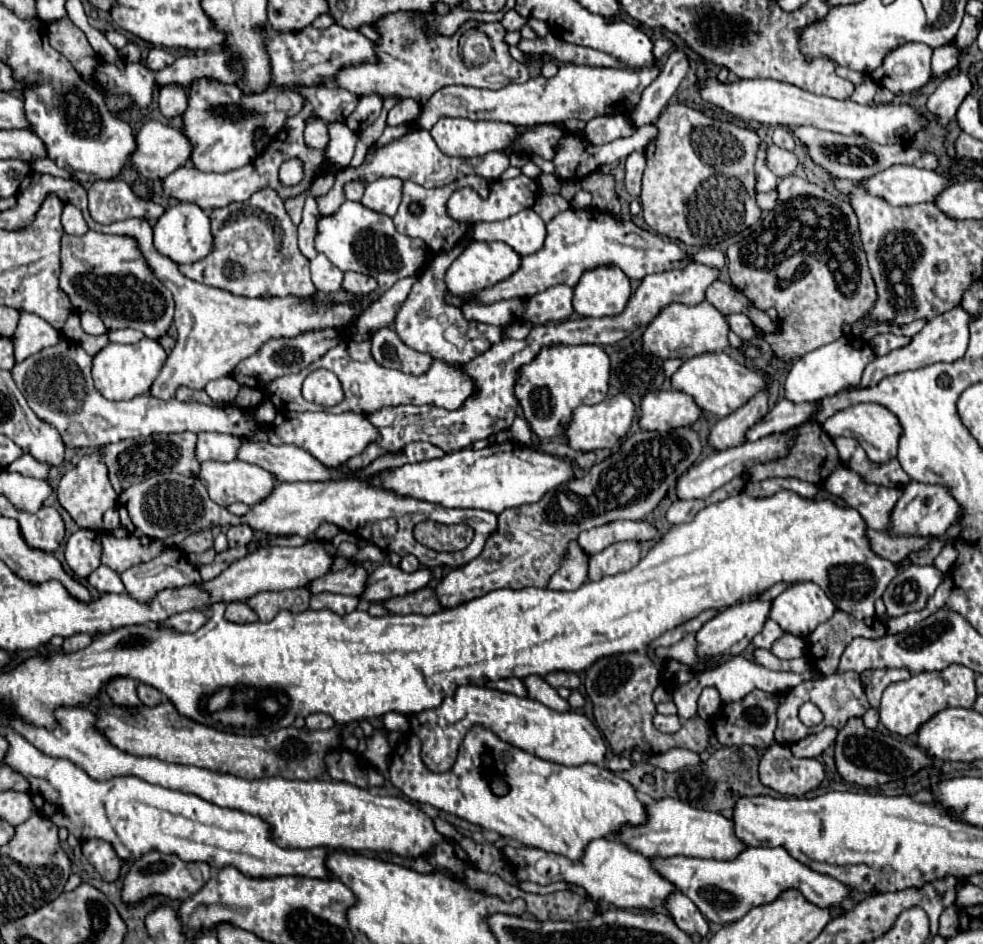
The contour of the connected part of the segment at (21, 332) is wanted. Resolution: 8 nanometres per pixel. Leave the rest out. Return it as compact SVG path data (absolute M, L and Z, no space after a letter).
M22 312L20 322L18 322L18 328L16 328L14 336L12 336L16 362L26 360L28 356L40 352L42 348L56 346L62 340L64 340L62 332L56 330L54 326L50 326L46 320L42 320L36 314Z

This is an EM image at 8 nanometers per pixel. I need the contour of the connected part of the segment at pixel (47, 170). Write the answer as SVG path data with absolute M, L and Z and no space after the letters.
M42 158L42 160L36 160L30 164L34 172L40 172L40 174L50 174L50 176L58 176L58 178L64 178L64 180L70 180L72 174L64 168L58 168L50 158Z

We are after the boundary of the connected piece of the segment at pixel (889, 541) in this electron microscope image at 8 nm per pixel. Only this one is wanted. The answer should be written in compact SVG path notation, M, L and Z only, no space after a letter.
M868 530L868 536L872 542L872 550L894 562L906 558L910 552L922 550L930 540L928 536L890 536L890 534L880 534L876 530Z

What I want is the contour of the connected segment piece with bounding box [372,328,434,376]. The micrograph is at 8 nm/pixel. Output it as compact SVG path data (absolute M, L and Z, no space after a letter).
M380 328L372 334L372 356L378 364L398 368L412 376L424 374L434 362L430 354L408 348L392 328Z

